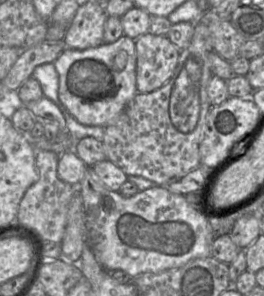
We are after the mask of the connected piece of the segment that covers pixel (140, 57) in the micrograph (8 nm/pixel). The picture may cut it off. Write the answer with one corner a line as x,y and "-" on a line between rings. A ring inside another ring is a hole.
150,32
135,40
135,48
138,93
150,93
164,86
176,69
180,49
167,36

